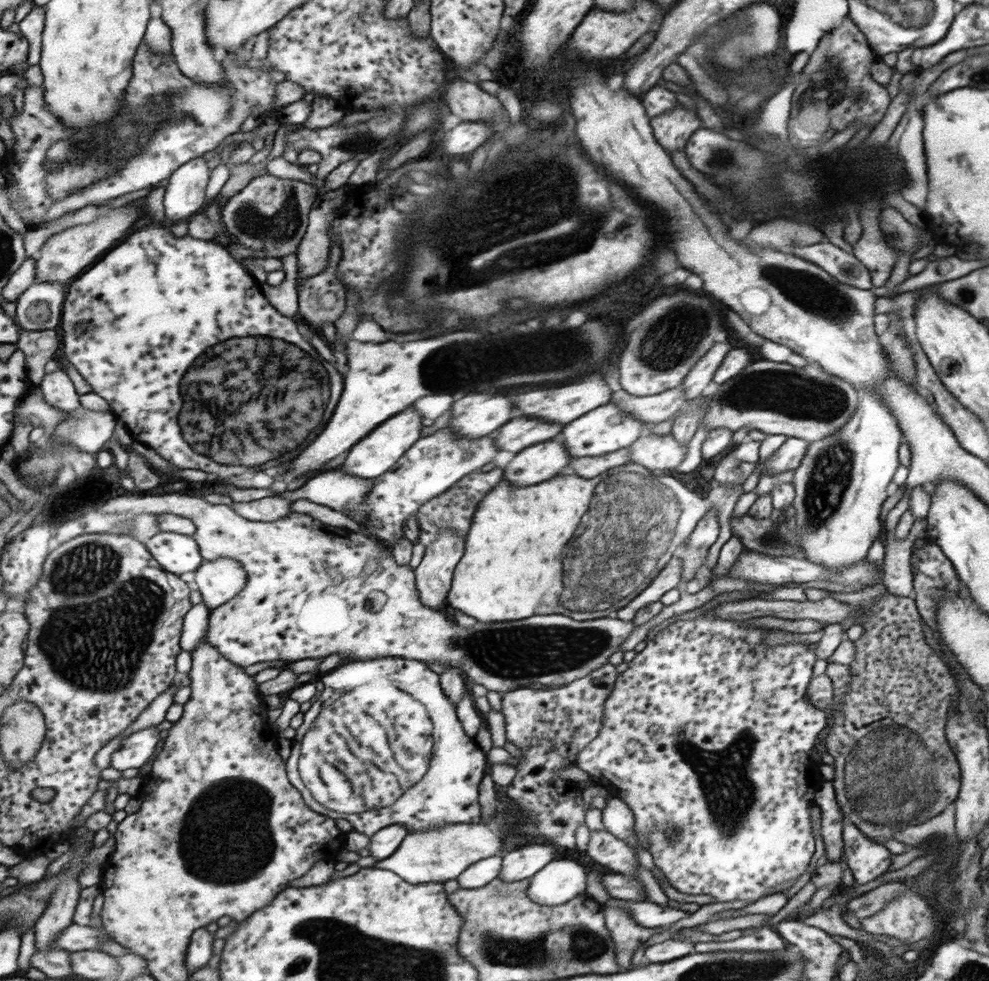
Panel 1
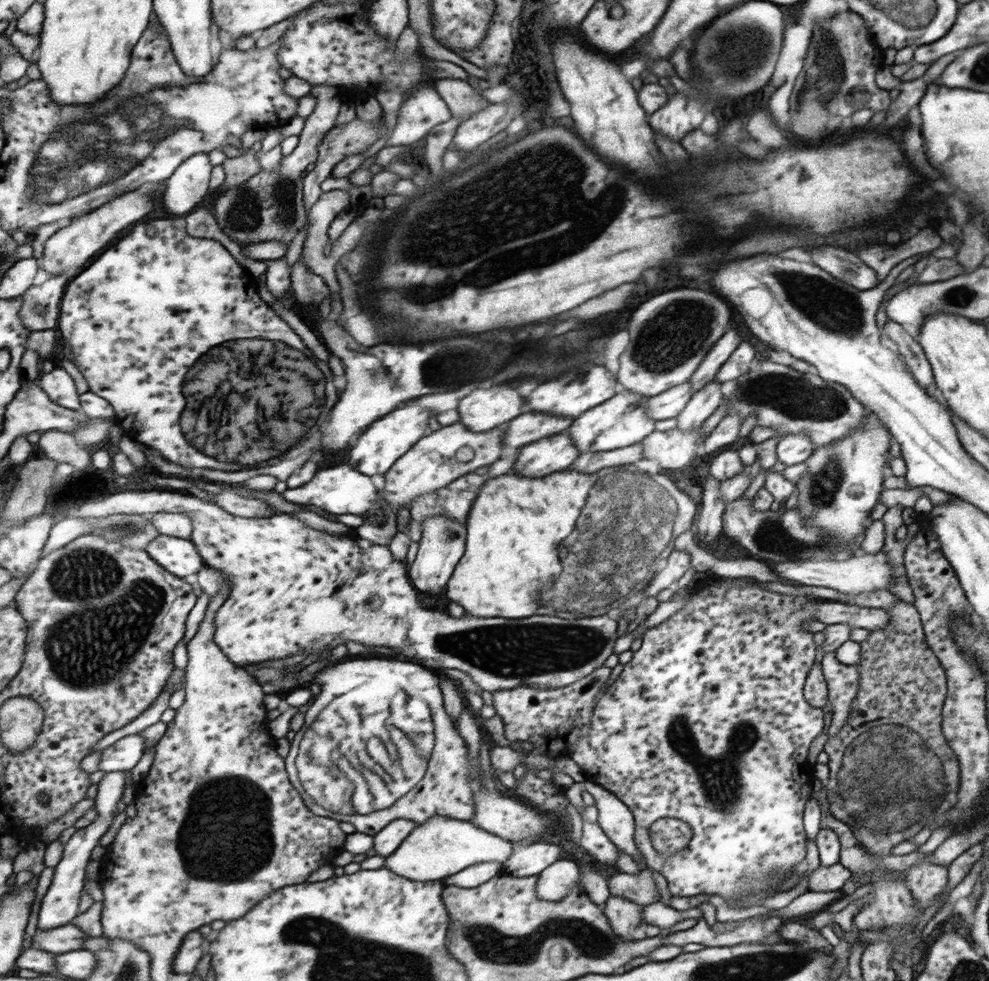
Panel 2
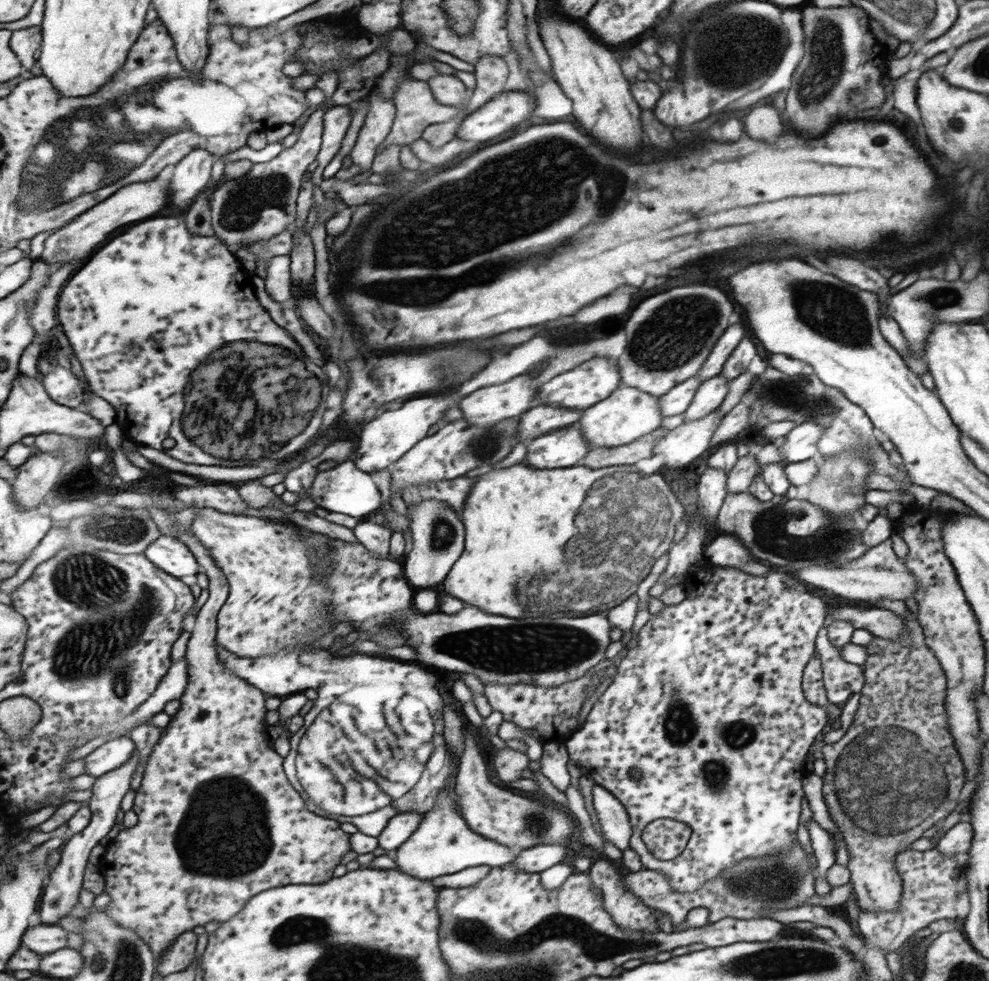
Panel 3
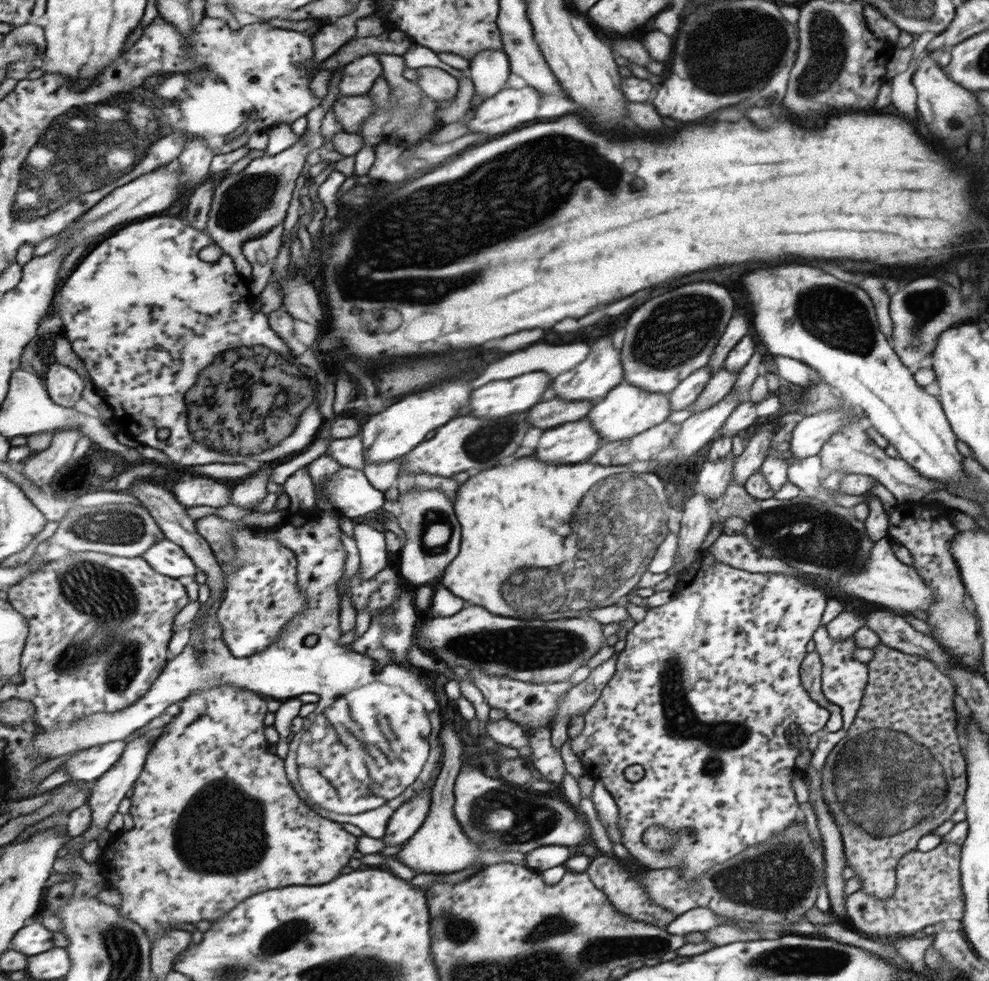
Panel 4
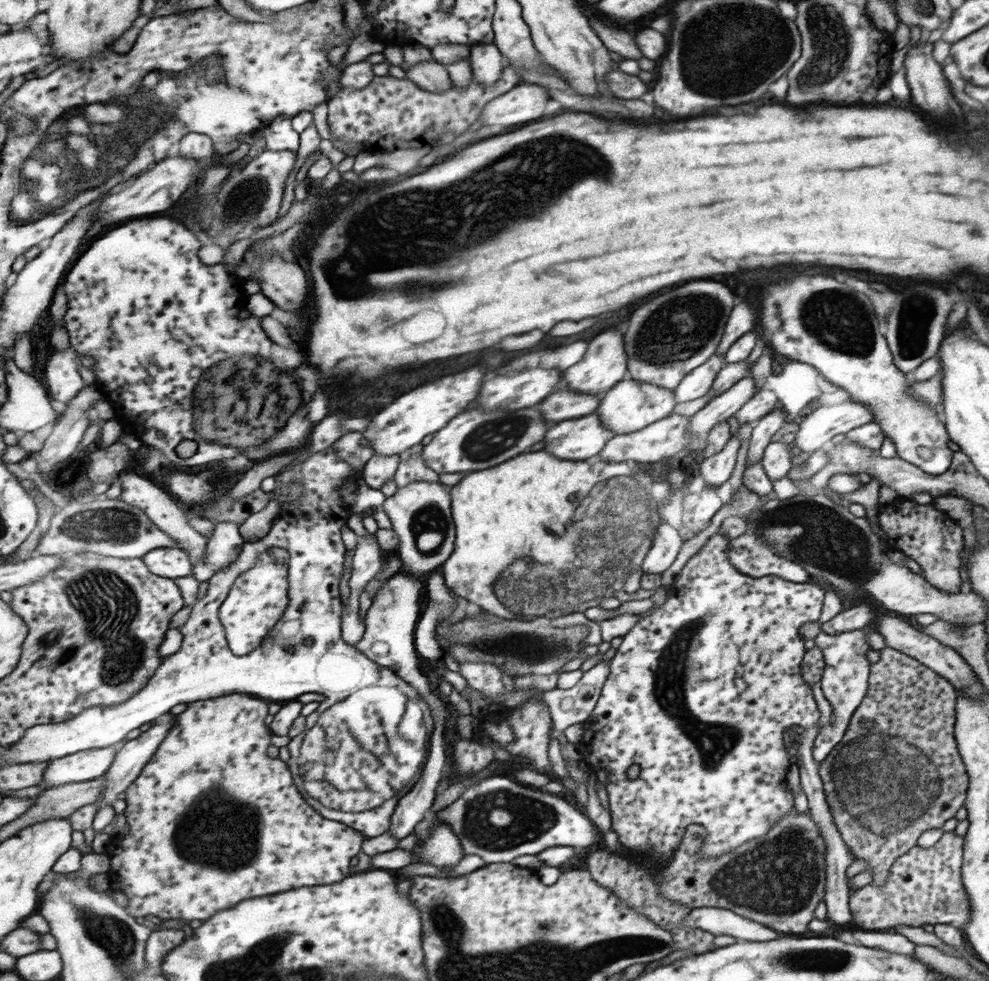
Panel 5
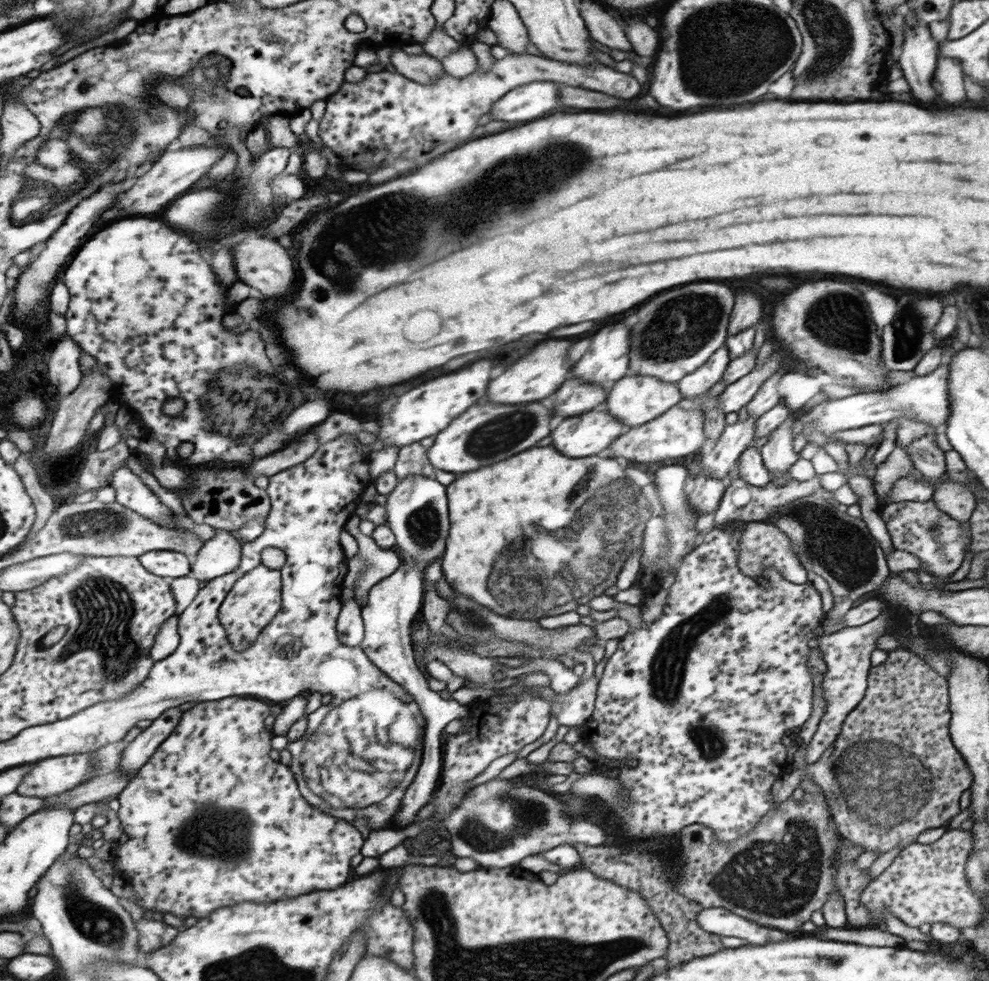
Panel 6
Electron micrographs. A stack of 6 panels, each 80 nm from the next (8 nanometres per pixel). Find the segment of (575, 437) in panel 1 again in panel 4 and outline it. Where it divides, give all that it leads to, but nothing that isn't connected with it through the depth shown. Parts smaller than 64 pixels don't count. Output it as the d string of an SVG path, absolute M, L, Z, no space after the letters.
M622 381L615 389L609 390L605 396L593 403L583 419L587 419L600 434L603 443L618 441L637 436L652 426L659 425L670 414L670 402L667 394L657 391L639 390Z

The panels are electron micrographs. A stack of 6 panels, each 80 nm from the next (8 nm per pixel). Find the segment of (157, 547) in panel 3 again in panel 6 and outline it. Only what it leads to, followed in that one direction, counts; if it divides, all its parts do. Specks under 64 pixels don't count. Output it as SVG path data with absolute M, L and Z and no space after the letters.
M156 550L140 556L144 567L157 576L174 580L191 572L192 561L187 554L175 550Z

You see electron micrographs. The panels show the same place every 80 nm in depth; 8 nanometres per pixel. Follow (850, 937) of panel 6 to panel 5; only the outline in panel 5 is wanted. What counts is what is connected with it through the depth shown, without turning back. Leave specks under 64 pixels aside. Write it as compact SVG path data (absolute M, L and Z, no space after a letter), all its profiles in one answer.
M851 931L851 940L867 948L880 948L897 954L914 957L915 944L904 936L887 931Z

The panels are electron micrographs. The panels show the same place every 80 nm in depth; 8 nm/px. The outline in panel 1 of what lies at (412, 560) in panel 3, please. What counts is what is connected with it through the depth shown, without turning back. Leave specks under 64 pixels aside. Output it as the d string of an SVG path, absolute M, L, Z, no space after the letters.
M445 529L442 533L426 546L424 559L415 569L420 599L438 611L445 606L453 569L465 549L464 538L457 538L455 531Z

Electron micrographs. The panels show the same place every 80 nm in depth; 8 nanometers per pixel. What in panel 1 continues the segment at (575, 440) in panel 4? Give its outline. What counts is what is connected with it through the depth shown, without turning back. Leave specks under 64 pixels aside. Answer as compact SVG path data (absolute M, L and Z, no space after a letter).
M547 440L543 444L535 444L517 452L515 458L507 464L507 472L503 472L503 478L507 474L507 482L519 486L547 481L561 470L565 472L565 466L571 457L561 442Z

